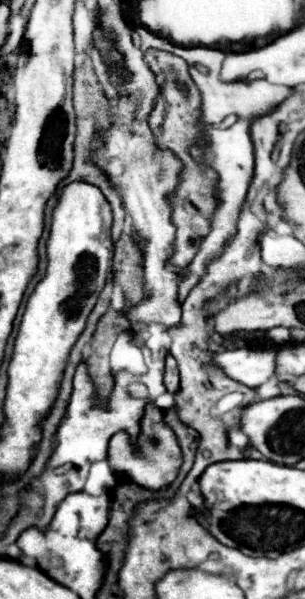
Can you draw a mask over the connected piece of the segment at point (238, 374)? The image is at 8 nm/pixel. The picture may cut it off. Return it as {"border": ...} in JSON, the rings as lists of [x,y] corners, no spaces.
{"border":[[[260,347],[226,349],[220,353],[212,353],[210,363],[220,367],[226,373],[226,377],[252,389],[274,377],[274,357],[270,349]]]}

